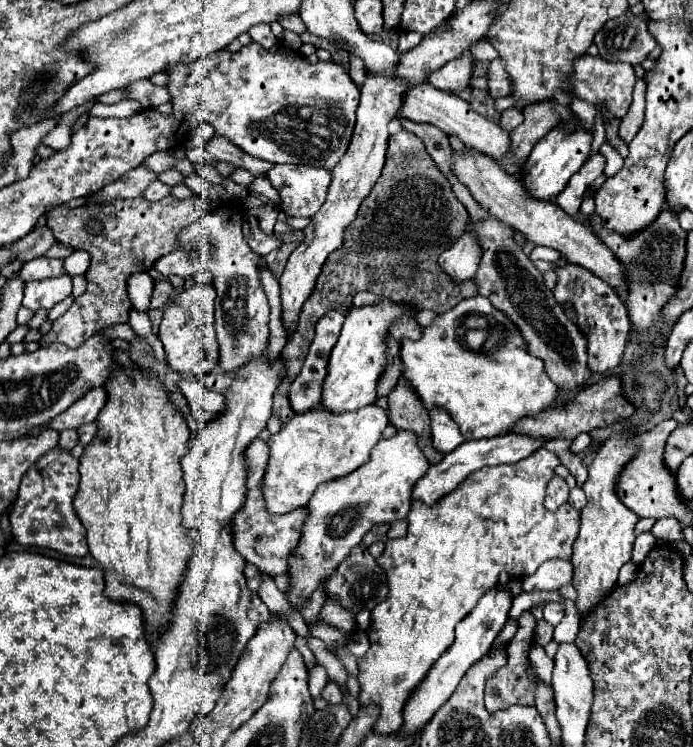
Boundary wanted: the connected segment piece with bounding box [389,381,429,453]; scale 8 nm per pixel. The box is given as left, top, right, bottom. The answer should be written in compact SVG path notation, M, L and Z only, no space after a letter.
M399 381L389 395L389 423L401 431L413 431L425 453L425 423L429 423L429 415L405 381Z

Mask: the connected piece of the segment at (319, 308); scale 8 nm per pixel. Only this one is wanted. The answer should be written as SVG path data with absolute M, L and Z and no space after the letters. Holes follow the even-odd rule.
M405 131L393 137L381 177L369 197L361 203L355 221L345 229L343 245L327 257L317 287L301 311L297 333L281 351L285 375L273 395L273 415L283 423L295 415L289 405L289 385L303 367L303 359L313 341L313 329L327 311L347 315L353 307L355 293L371 291L415 311L429 309L435 313L445 313L457 303L451 301L455 299L455 285L439 269L437 257L441 243L455 243L457 237L465 233L467 219L467 209L455 197L449 179L437 169L435 161L425 151L423 141ZM457 221L461 221L461 227ZM403 263L413 265L417 271L411 277L397 275L395 267L403 267Z

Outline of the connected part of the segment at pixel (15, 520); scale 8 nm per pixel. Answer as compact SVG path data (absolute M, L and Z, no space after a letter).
M49 451L33 465L25 479L21 481L19 495L13 503L11 519L11 533L13 539L25 547L43 547L53 549L69 557L85 557L87 541L85 541L85 527L77 519L73 509L73 499L79 487L79 461L71 457L69 451Z

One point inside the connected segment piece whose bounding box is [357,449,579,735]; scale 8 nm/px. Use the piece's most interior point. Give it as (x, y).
(454, 551)

